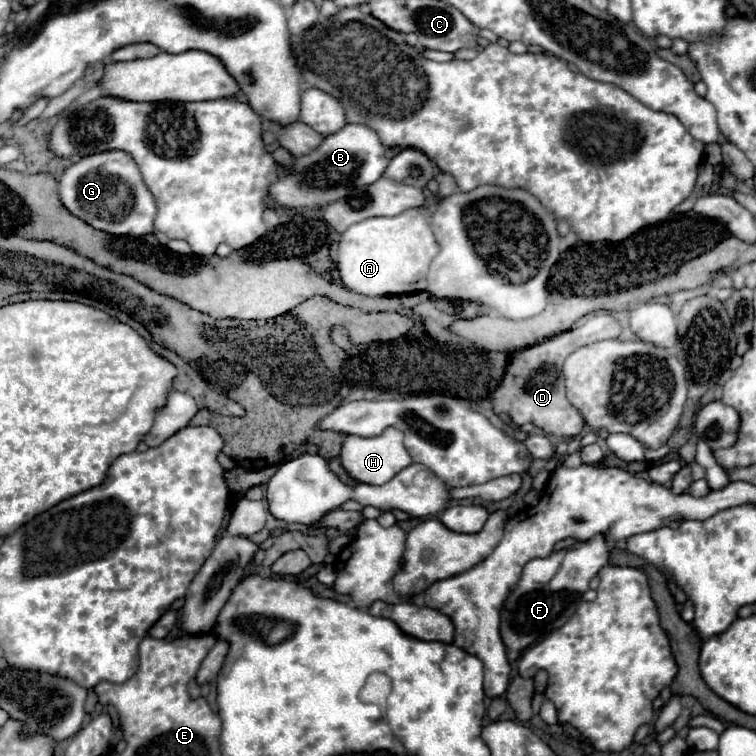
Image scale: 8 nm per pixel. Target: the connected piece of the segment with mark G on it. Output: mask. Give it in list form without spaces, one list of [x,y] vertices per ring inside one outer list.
[[[123,150],[83,156],[69,164],[59,176],[59,200],[73,216],[81,218],[97,230],[135,238],[155,232],[155,198],[143,184],[141,172],[133,156]]]

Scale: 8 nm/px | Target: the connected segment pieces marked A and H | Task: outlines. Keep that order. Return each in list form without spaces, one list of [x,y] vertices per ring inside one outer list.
[[[417,208],[391,218],[367,218],[341,234],[337,270],[341,282],[363,296],[399,296],[427,288],[427,270],[437,256],[437,242],[431,226]]]
[[[385,428],[383,434],[373,436],[373,438],[361,438],[361,436],[345,436],[339,452],[341,466],[345,472],[363,484],[385,484],[389,482],[397,472],[407,468],[413,460],[403,444],[403,432],[399,428]]]

